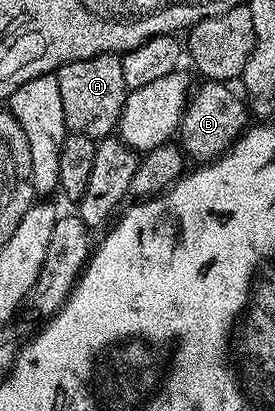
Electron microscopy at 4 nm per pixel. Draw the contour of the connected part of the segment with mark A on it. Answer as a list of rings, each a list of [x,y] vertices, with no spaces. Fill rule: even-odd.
[[[105,53],[92,59],[61,65],[56,76],[60,83],[60,100],[64,102],[64,119],[69,132],[101,139],[117,130],[128,92],[119,54]]]

